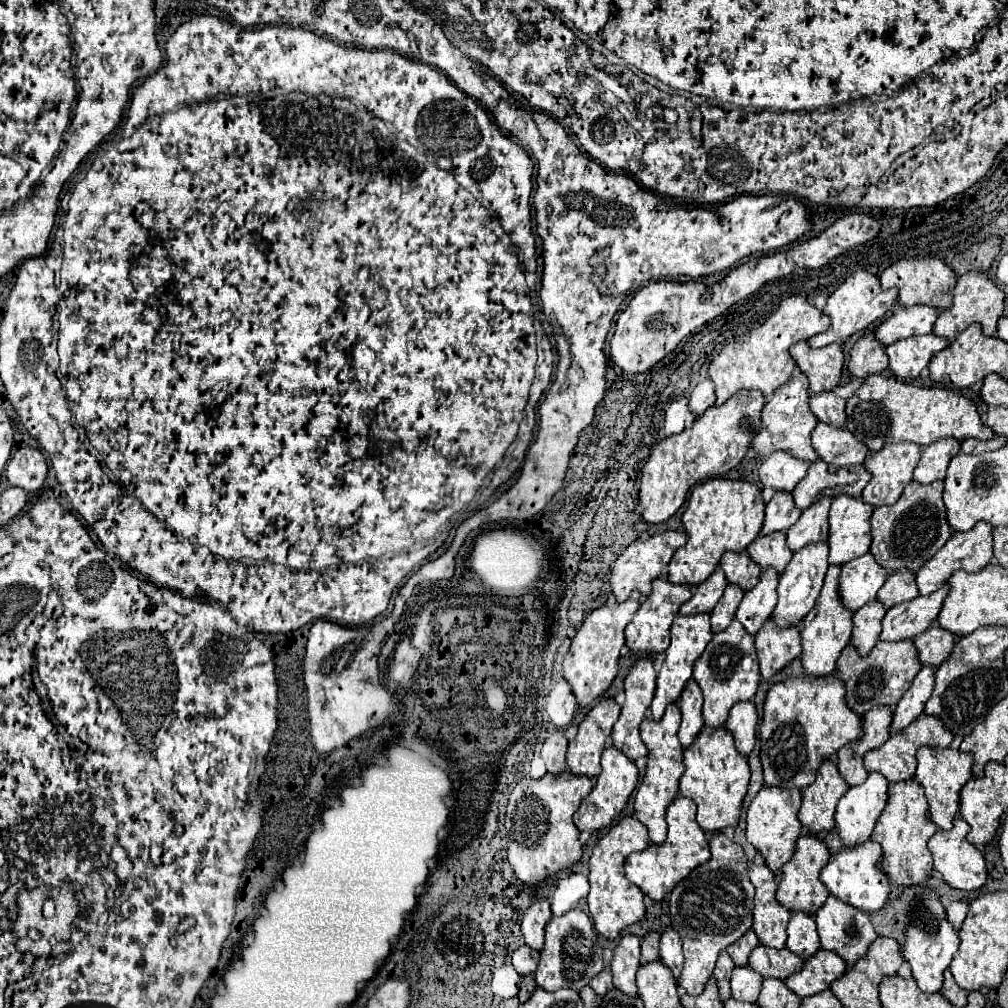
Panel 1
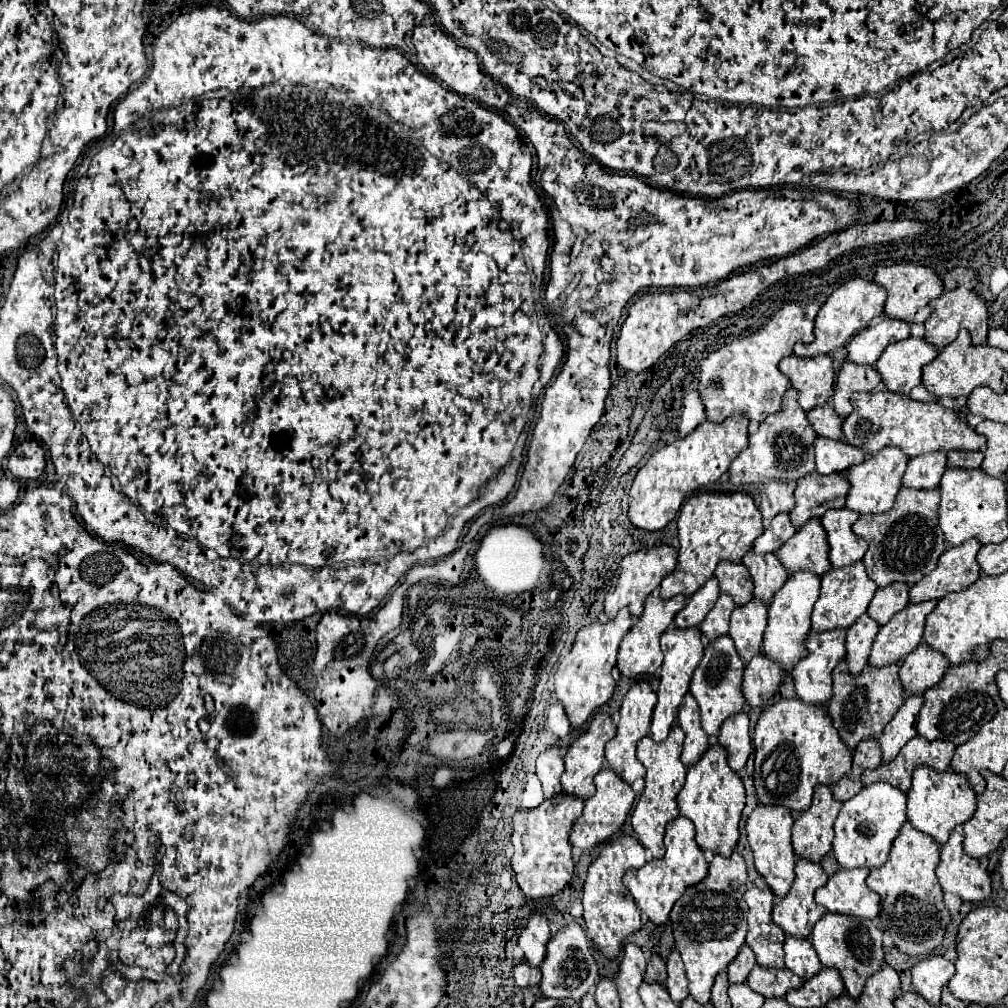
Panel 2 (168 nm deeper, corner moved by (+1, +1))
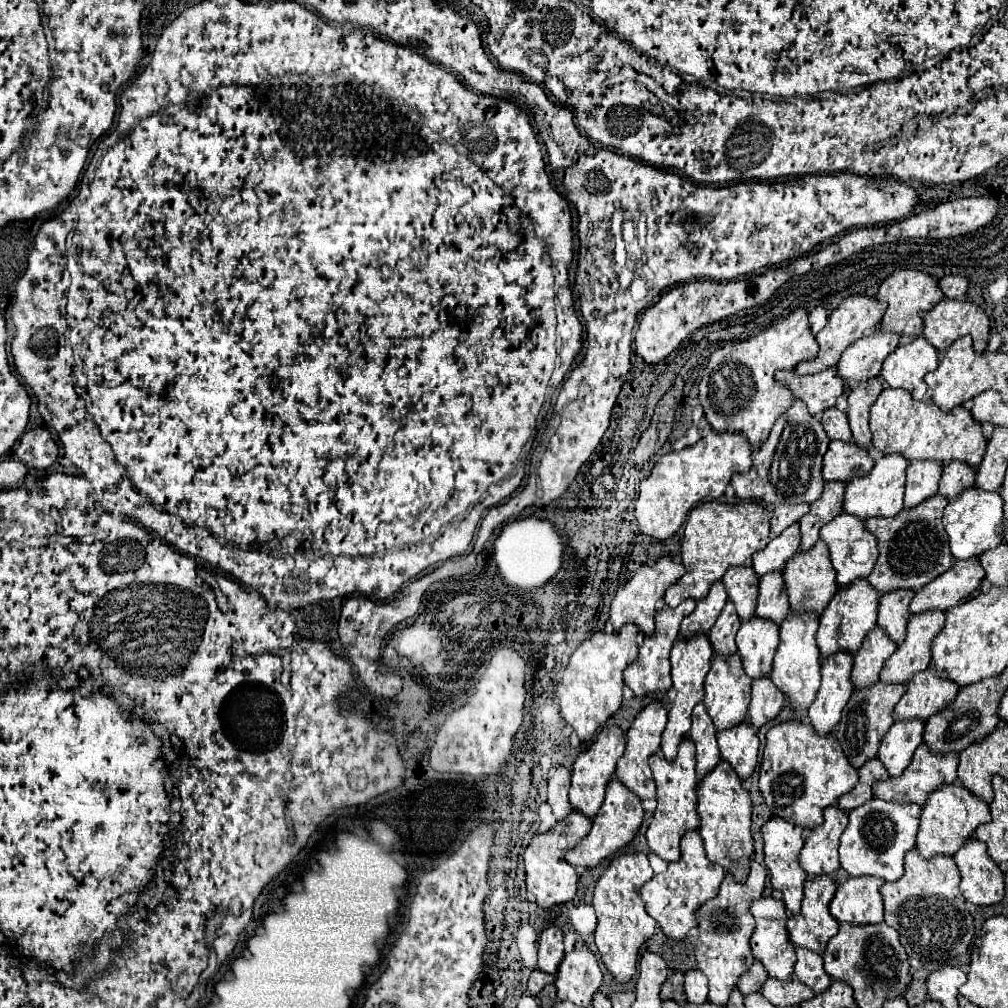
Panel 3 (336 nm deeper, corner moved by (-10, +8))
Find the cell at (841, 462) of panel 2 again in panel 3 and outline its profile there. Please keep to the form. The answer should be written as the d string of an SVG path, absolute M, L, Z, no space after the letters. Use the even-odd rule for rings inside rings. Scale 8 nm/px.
M830 441L828 451L824 455L822 479L824 481L840 481L848 483L858 475L868 475L874 467L872 457L854 443Z

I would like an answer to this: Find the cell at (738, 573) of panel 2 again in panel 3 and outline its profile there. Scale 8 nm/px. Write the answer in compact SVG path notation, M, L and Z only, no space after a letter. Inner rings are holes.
M730 567L722 577L722 583L728 593L728 601L736 605L740 621L750 621L754 617L756 597L758 597L758 579L752 567Z

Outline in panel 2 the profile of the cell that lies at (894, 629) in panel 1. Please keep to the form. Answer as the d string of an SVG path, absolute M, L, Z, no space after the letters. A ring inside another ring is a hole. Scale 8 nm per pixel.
M937 600L919 602L919 604L907 604L907 608L897 612L885 626L879 628L869 662L873 666L887 666L903 660L911 650L915 650L923 640L925 616L935 606Z

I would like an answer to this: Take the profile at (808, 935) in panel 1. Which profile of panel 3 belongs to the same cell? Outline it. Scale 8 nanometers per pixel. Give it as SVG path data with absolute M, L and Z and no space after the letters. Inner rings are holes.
M798 949L798 961L796 961L794 975L798 981L808 985L814 991L814 995L820 995L832 983L832 979L826 975L822 967L822 955L808 951L808 949Z

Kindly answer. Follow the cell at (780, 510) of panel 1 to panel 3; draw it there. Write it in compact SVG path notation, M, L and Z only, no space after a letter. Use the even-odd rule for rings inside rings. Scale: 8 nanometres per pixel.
M794 523L782 535L772 539L766 545L766 549L762 549L754 555L752 569L754 569L756 577L760 579L766 573L782 571L786 561L798 553L798 547L800 547L800 527L798 527L798 523Z

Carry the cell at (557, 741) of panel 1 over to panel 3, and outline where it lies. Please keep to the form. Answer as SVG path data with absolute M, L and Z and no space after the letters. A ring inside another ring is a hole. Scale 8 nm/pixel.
M558 767L558 769L554 769L554 773L548 781L548 803L552 807L556 821L562 821L566 815L570 815L570 811L574 811L568 801L570 775L572 773L568 767Z

